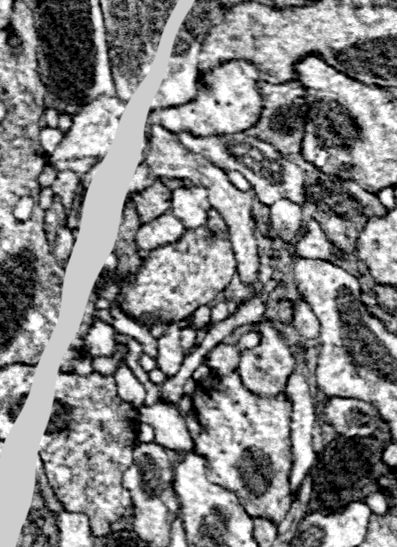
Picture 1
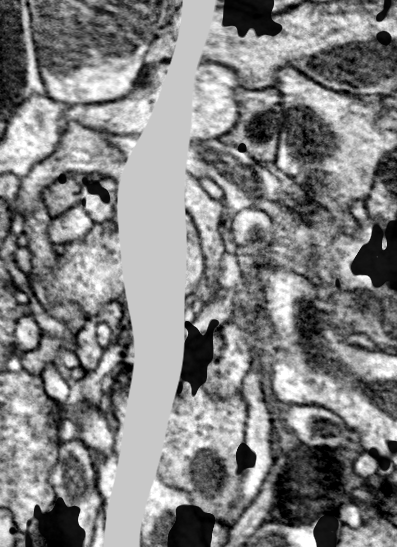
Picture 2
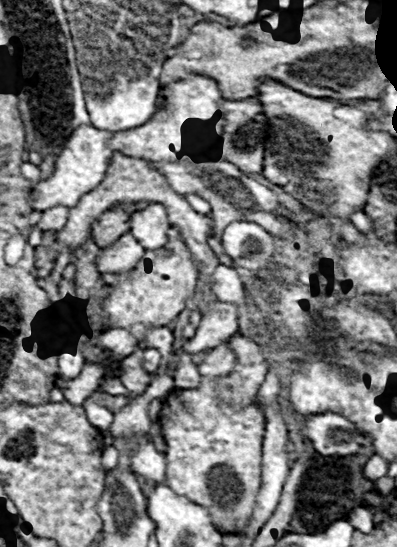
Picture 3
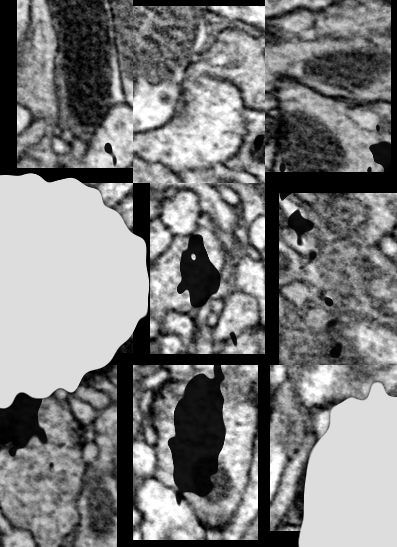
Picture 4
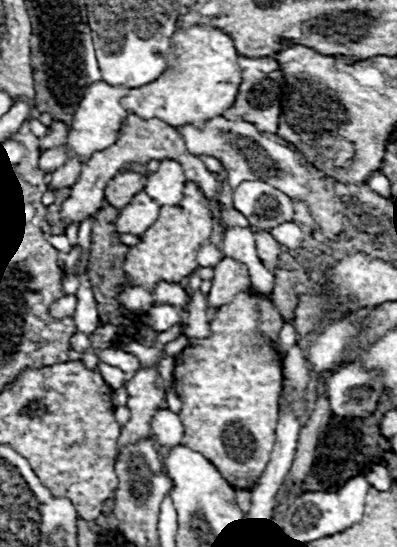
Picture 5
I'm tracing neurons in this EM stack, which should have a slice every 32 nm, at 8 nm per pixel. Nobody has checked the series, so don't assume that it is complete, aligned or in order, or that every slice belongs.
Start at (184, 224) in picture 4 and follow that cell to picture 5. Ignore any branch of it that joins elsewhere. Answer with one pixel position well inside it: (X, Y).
(166, 186)

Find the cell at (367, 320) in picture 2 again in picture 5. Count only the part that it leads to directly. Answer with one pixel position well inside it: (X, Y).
(373, 282)

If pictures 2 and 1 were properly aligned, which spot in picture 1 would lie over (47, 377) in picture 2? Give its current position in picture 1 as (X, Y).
(121, 381)

